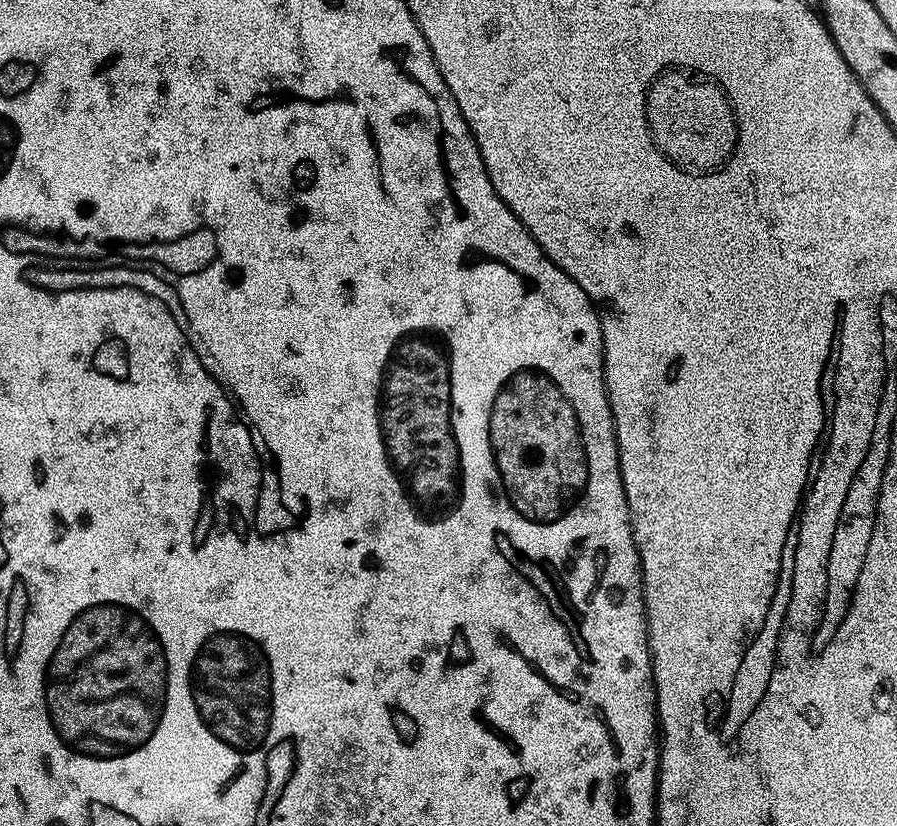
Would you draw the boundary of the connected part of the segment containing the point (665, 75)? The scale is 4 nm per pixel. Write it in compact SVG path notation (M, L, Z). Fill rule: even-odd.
M684 70L661 72L648 88L646 114L652 141L660 148L660 153L693 174L707 174L723 168L736 149L736 115L732 112L732 101L711 78L697 78Z

